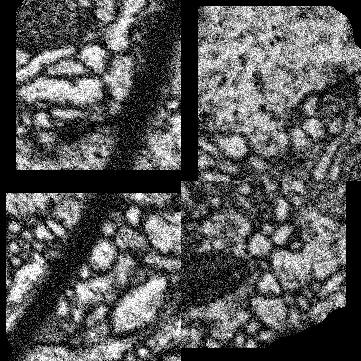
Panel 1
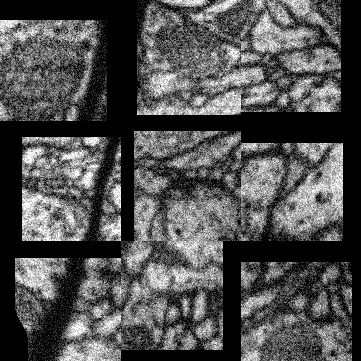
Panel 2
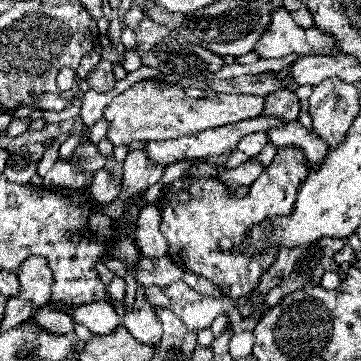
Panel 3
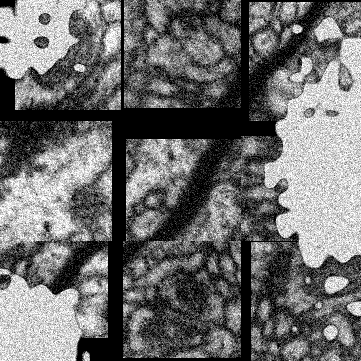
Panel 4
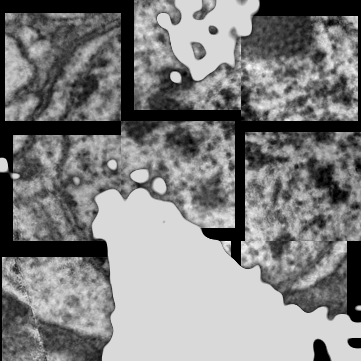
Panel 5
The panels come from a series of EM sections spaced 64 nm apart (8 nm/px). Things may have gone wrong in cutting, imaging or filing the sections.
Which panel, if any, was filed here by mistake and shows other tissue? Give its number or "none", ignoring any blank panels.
5

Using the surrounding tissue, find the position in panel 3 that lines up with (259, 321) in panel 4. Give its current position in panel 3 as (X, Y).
(115, 14)

